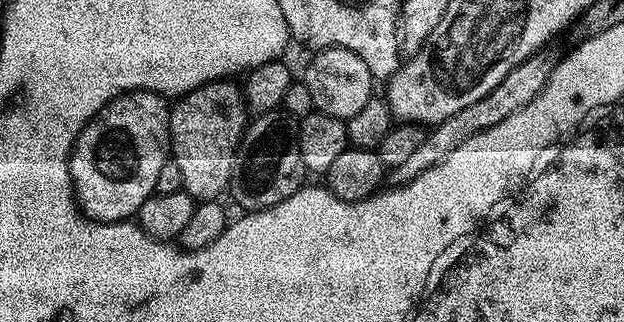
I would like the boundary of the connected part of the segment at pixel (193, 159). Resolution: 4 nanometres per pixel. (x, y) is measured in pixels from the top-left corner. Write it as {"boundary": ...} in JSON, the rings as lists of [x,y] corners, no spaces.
{"boundary":[[[230,78],[216,79],[214,83],[206,83],[197,89],[180,95],[174,100],[169,111],[169,126],[171,128],[170,158],[177,161],[181,169],[183,190],[196,201],[215,201],[222,191],[231,186],[231,174],[235,172],[235,154],[239,152],[239,143],[243,140],[243,132],[249,122],[249,108],[243,97],[243,88]]]}

